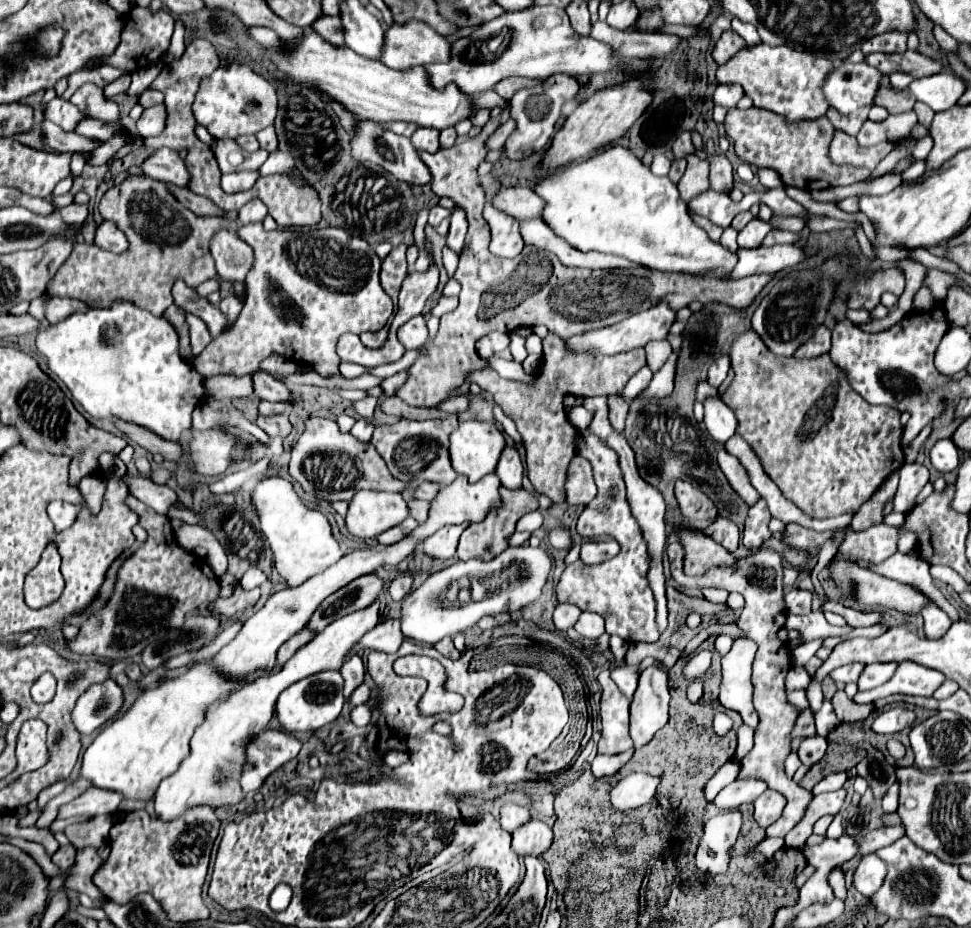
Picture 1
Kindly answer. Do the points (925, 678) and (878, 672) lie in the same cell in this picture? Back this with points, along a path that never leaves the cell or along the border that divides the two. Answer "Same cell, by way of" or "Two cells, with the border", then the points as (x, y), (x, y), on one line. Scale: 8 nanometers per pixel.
Two cells, with the border (859, 692), (865, 692), (869, 689), (877, 688), (879, 685), (886, 683), (895, 674), (898, 664)

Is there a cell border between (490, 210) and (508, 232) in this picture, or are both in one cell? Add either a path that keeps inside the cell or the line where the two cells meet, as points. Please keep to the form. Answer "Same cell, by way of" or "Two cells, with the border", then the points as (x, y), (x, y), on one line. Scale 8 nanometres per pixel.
Same cell, by way of (499, 221)

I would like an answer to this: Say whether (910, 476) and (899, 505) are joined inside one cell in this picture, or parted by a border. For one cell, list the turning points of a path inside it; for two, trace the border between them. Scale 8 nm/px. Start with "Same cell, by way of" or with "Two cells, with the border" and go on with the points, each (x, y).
Same cell, by way of (905, 491)

